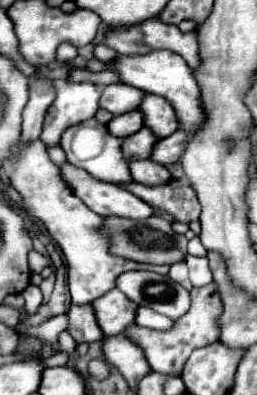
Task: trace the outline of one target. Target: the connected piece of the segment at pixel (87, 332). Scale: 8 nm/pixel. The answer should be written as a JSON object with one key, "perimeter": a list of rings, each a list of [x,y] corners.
{"perimeter":[[[92,303],[72,305],[68,311],[68,331],[76,343],[92,343],[102,339],[102,331],[98,331],[98,321],[94,319]]]}

